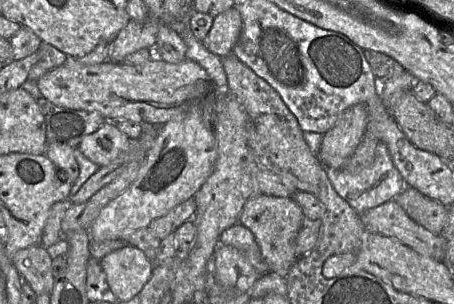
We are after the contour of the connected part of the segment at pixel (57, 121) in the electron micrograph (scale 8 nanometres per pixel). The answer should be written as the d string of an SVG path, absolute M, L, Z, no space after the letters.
M44 97L36 100L44 117L46 144L59 144L77 148L89 134L106 121L97 111L74 110L54 105Z

